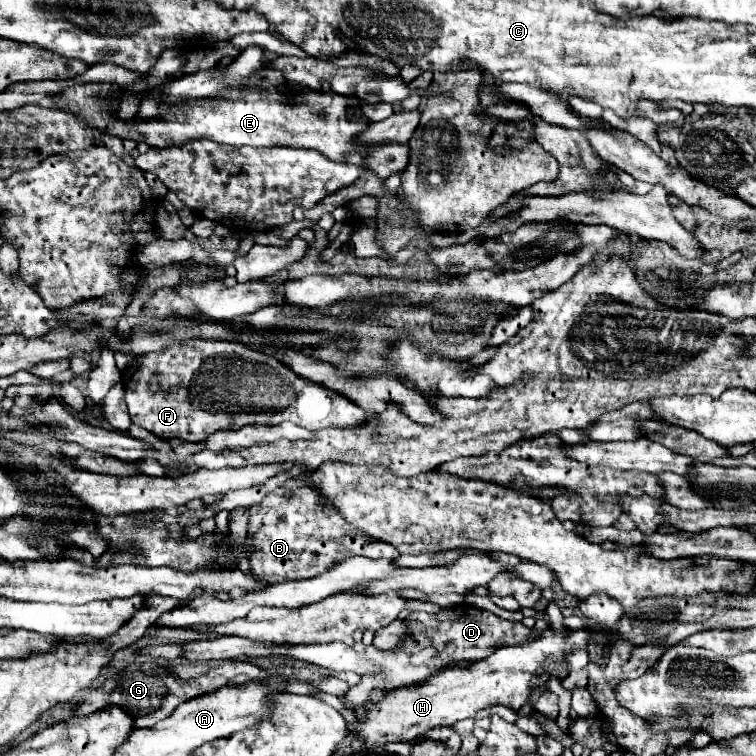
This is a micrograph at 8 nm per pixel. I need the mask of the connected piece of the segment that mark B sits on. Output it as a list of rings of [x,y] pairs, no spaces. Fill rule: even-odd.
[[[304,476],[286,480],[284,486],[276,488],[260,504],[250,508],[248,534],[254,538],[252,542],[256,548],[256,554],[250,556],[250,570],[270,584],[316,576],[352,554],[368,558],[388,558],[390,554],[390,560],[400,556],[396,548],[390,548],[388,552],[384,542],[372,540],[354,530],[348,522],[342,522],[340,514],[330,506],[326,508],[322,496],[306,484]]]

